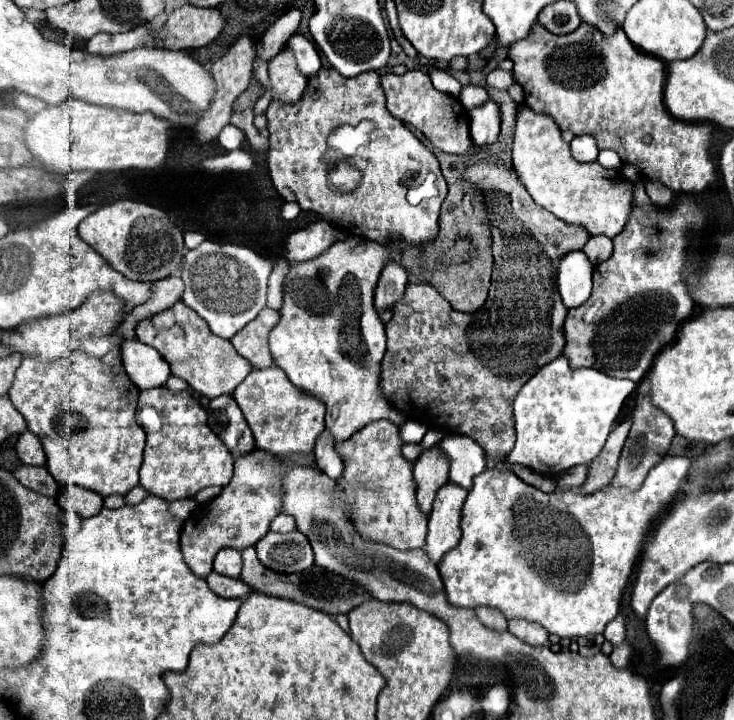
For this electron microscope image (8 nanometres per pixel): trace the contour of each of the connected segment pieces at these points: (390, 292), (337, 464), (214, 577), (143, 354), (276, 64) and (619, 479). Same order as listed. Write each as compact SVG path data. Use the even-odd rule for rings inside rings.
M390 260L384 266L380 280L378 280L378 286L376 286L376 294L374 294L376 310L392 308L402 298L406 284L408 284L406 268L398 260Z
M322 432L322 438L318 438L314 454L316 454L316 466L322 472L330 474L330 478L334 480L342 476L342 458L330 444L330 432Z
M210 572L206 576L206 582L222 598L240 598L242 600L248 594L252 594L252 588L246 582L242 582L240 578L226 578L218 572Z
M126 340L126 344L122 344L122 362L124 350L126 350L124 364L126 374L140 390L164 386L166 380L172 376L168 362L152 346L140 344L138 340Z
M286 48L268 62L268 72L270 72L272 100L292 104L304 96L308 80L298 72L294 56L290 56Z
M644 396L642 404L636 408L634 418L632 418L632 430L628 434L628 440L624 444L622 456L620 456L620 464L616 470L616 476L612 480L614 488L628 488L628 490L638 490L642 486L642 480L646 480L650 468L654 464L658 464L658 460L662 460L670 448L672 438L676 436L674 432L674 424L672 420L650 402L650 396Z

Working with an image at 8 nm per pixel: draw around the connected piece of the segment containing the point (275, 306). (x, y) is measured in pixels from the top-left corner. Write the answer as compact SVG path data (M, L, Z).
M282 260L278 264L274 264L274 270L270 274L270 280L268 280L268 302L266 306L272 308L272 310L280 310L282 306L282 282L284 282L284 276L288 272L288 262Z

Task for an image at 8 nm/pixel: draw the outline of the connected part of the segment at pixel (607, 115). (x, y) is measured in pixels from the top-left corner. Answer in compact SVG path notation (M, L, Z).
M582 22L574 32L556 36L542 24L536 24L530 36L510 46L510 60L514 62L514 76L524 90L526 104L536 112L554 116L560 130L568 130L574 136L594 136L600 150L614 150L624 164L636 166L642 178L656 178L674 192L700 194L716 184L716 166L710 156L714 126L684 122L670 116L664 108L666 64L650 54L642 54L634 44L630 44L622 28L616 28L608 38L596 26Z

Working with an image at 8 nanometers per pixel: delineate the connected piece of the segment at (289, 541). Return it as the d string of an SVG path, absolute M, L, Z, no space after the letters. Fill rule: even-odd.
M292 530L288 534L268 532L256 544L256 552L266 568L282 574L304 572L314 564L312 546L308 538L298 530Z

